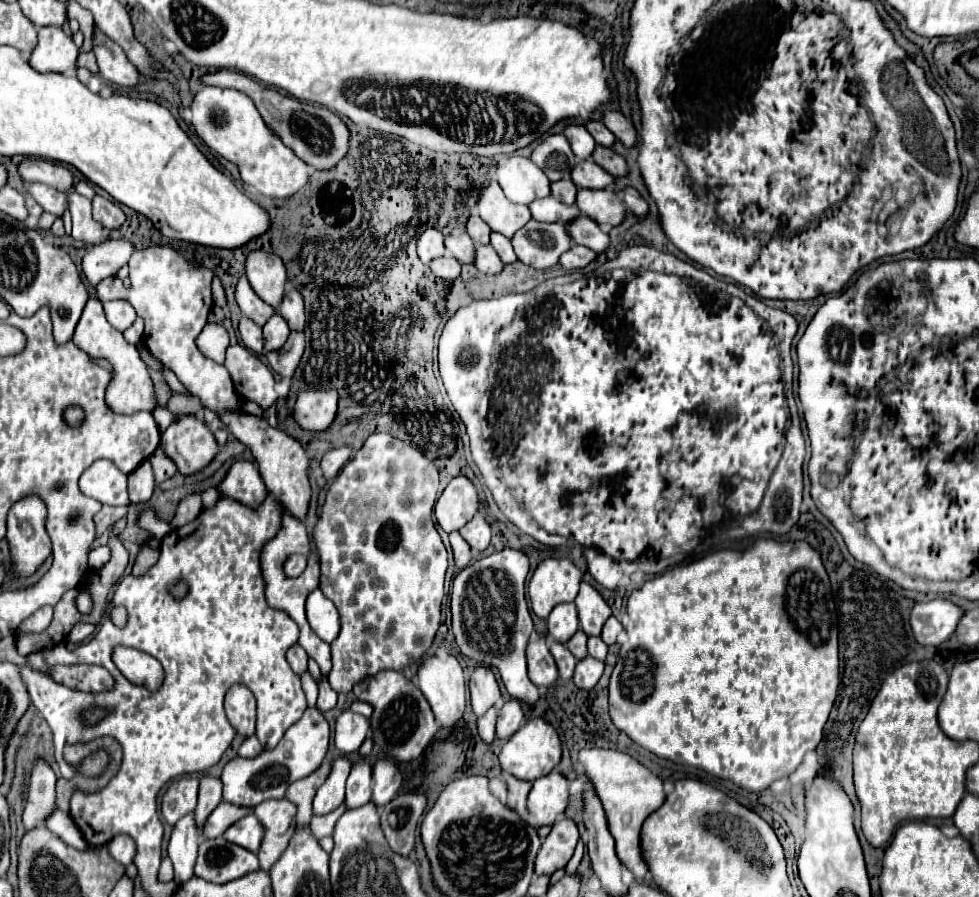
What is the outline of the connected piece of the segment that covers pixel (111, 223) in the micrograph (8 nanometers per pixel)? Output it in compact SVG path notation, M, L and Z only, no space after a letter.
M95 195L95 199L93 199L93 219L97 223L101 223L105 229L113 231L113 229L119 229L123 225L125 213L113 201Z

